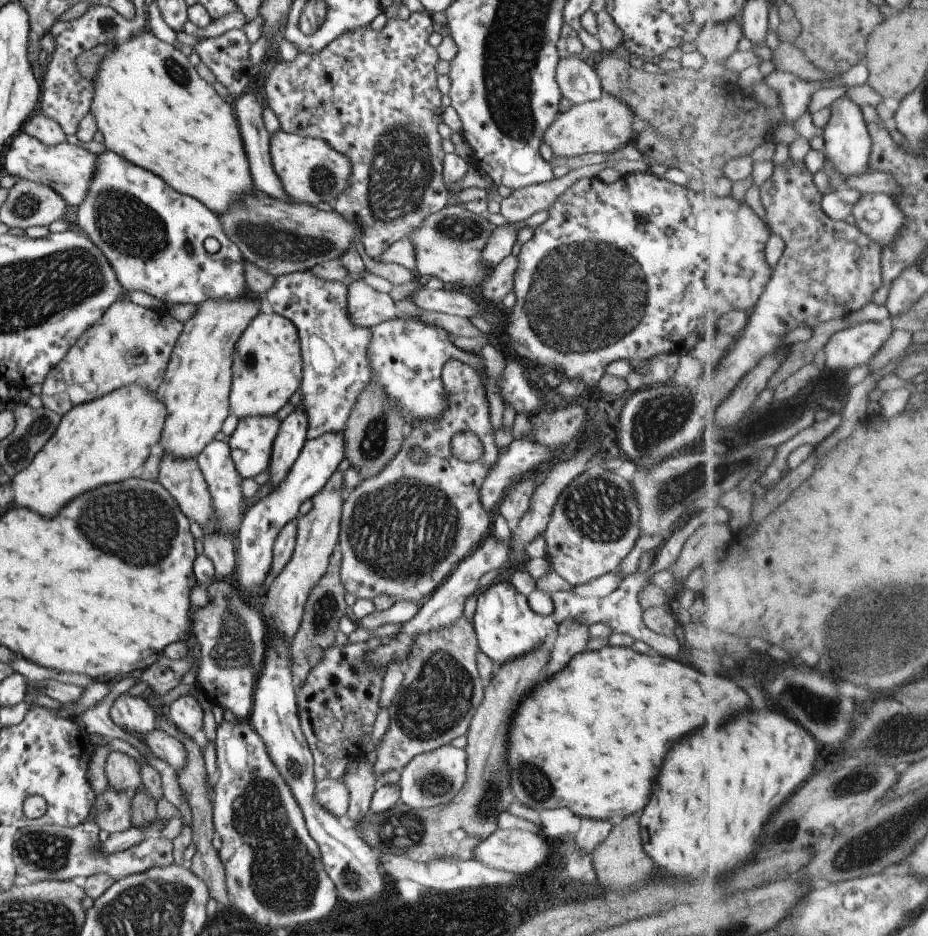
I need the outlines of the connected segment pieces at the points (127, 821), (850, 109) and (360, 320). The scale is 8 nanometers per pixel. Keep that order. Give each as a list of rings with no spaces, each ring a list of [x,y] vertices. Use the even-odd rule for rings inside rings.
[[[109,784],[94,797],[91,806],[95,812],[93,822],[98,830],[115,833],[123,832],[131,826],[130,796],[121,790],[113,790]]]
[[[841,96],[831,102],[829,109],[831,116],[823,128],[823,136],[826,140],[825,156],[833,164],[833,168],[846,178],[857,178],[869,171],[872,156],[872,136],[869,134],[867,122],[865,122],[862,106]]]
[[[362,279],[346,287],[347,318],[351,324],[367,328],[394,317],[395,304],[387,293],[374,290]]]

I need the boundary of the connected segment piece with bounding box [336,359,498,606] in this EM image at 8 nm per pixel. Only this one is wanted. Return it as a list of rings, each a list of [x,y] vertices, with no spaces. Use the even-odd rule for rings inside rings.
[[[449,359],[443,364],[440,370],[439,380],[441,386],[443,386],[443,392],[445,392],[445,396],[447,396],[449,406],[447,406],[445,410],[441,410],[439,416],[437,416],[435,420],[413,420],[413,422],[409,422],[404,430],[403,440],[401,440],[401,448],[399,448],[399,452],[395,454],[395,458],[393,458],[391,462],[387,462],[375,476],[360,480],[359,484],[351,488],[351,490],[343,497],[344,501],[340,512],[340,527],[336,544],[342,558],[340,562],[339,576],[345,592],[349,592],[349,594],[355,596],[356,599],[365,598],[365,600],[371,600],[372,598],[375,598],[375,596],[379,596],[379,594],[385,594],[385,596],[389,596],[389,598],[393,598],[395,601],[405,600],[405,602],[413,602],[419,606],[432,594],[433,591],[436,590],[437,587],[440,586],[441,583],[444,582],[445,579],[448,578],[452,573],[452,570],[456,567],[456,564],[459,564],[465,556],[469,556],[473,548],[477,547],[489,535],[489,514],[484,510],[483,503],[479,497],[479,492],[481,482],[485,480],[485,476],[487,476],[491,464],[493,464],[495,458],[497,458],[498,448],[493,442],[488,403],[485,398],[485,385],[481,384],[481,376],[479,376],[479,372],[471,370],[467,364],[463,364],[463,362],[457,359]],[[463,431],[473,432],[473,435],[476,435],[480,440],[482,448],[481,458],[477,458],[475,462],[463,462],[463,460],[455,458],[452,455],[451,450],[449,450],[449,440],[452,439],[453,434]],[[413,446],[419,446],[421,450],[425,450],[427,456],[425,456],[425,462],[423,462],[423,464],[413,464],[413,460],[411,460],[408,455]]]

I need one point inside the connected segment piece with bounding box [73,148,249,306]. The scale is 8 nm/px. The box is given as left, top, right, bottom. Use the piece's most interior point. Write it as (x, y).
(141, 225)

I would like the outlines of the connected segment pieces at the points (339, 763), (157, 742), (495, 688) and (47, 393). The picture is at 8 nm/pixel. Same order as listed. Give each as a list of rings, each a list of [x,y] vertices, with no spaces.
[[[371,635],[365,642],[347,643],[343,646],[333,644],[331,648],[325,649],[321,660],[309,668],[305,682],[298,686],[296,713],[301,732],[313,757],[313,780],[315,782],[324,778],[339,780],[345,772],[345,766],[362,754],[363,746],[369,742],[379,706],[379,692],[385,670],[367,670],[363,664],[363,658],[365,658],[365,652],[371,652],[373,648],[385,644],[385,640],[389,642],[391,637],[381,638],[381,636]]]
[[[157,726],[151,732],[141,735],[140,739],[157,758],[171,766],[176,777],[185,762],[185,750],[181,742]]]
[[[541,644],[532,652],[513,658],[501,666],[496,665],[497,670],[486,682],[483,700],[471,717],[466,732],[465,779],[461,790],[453,796],[451,802],[445,806],[413,810],[398,801],[393,808],[381,814],[367,812],[367,816],[363,816],[354,829],[369,848],[381,854],[403,854],[409,860],[425,862],[435,859],[469,860],[475,844],[495,832],[497,815],[513,801],[507,776],[509,716],[513,716],[513,708],[517,708],[521,702],[521,696],[527,696],[529,690],[545,679],[549,645]]]
[[[127,296],[115,300],[95,324],[81,332],[61,360],[49,368],[41,383],[42,406],[61,417],[77,404],[101,398],[129,384],[139,384],[154,394],[181,330],[182,322],[159,310],[137,305]]]

